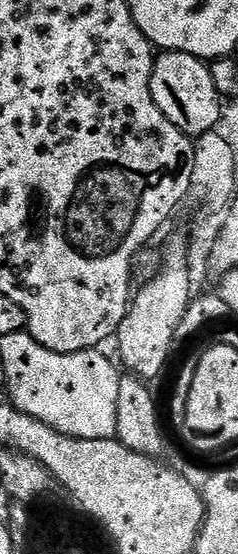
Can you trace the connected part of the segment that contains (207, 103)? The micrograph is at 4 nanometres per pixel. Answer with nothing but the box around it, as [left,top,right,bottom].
[150,51,222,139]

